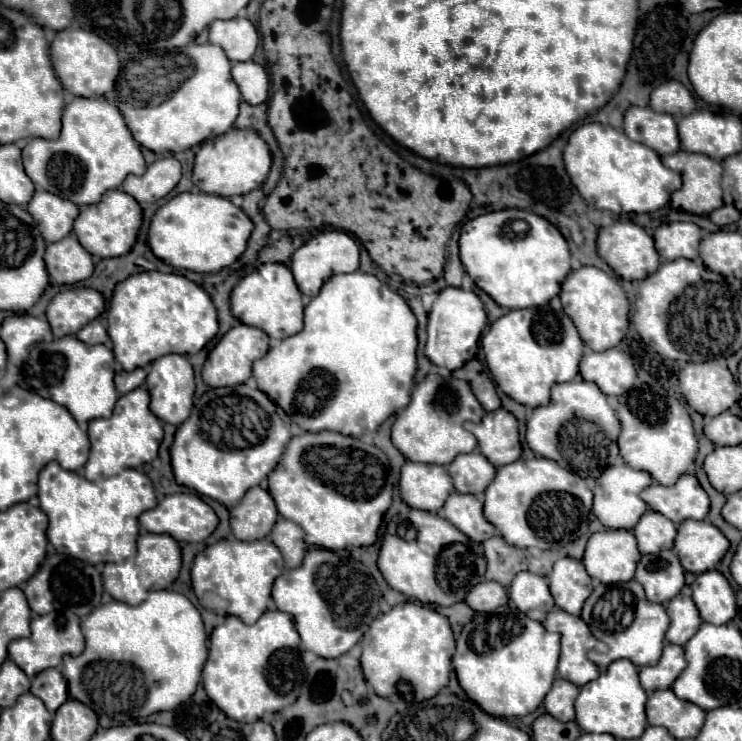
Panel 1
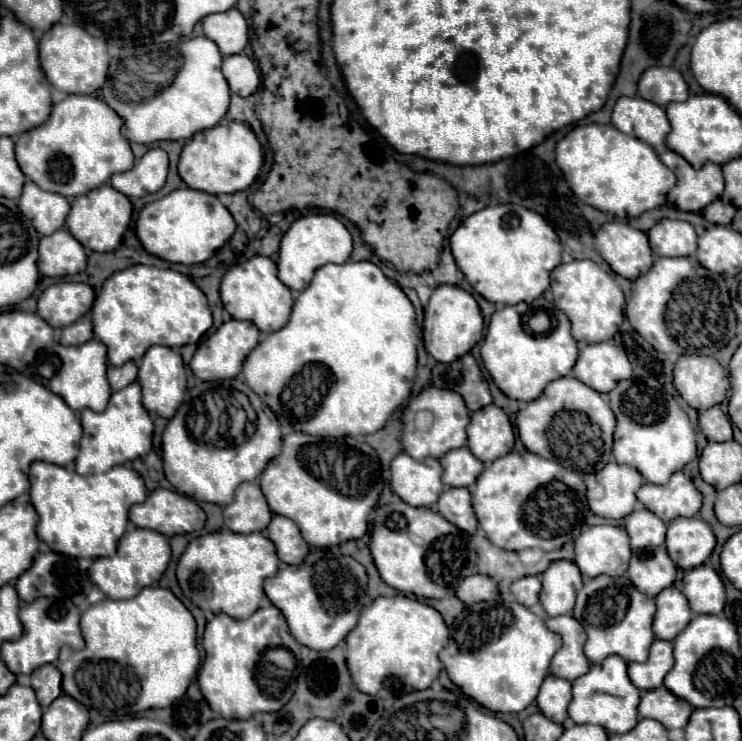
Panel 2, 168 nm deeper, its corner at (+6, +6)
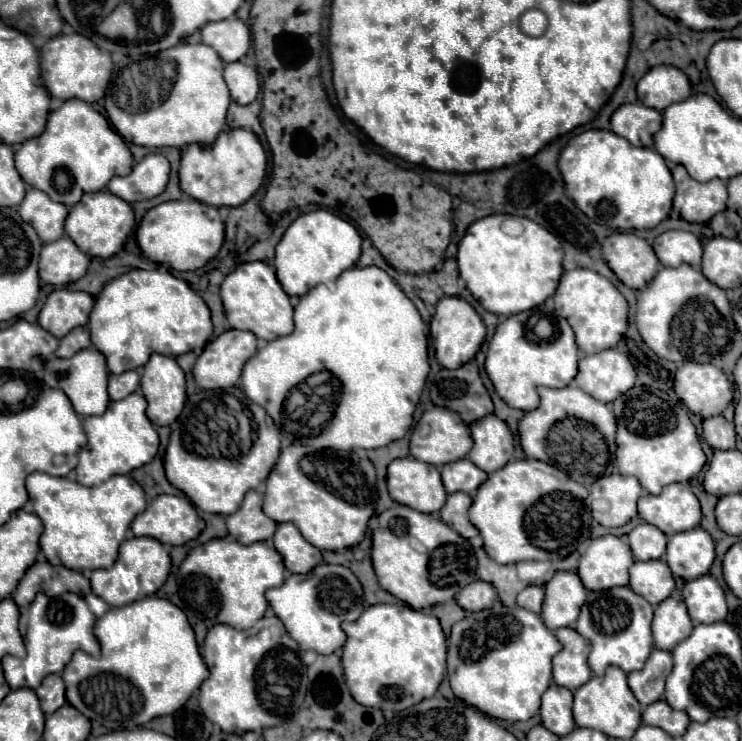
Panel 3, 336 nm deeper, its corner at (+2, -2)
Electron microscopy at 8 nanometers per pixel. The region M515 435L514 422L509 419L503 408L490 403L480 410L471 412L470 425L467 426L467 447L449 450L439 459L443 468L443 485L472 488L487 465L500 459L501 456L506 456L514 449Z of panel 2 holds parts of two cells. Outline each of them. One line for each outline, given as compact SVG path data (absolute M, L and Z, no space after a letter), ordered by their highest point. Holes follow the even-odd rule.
M490 403L471 412L470 425L467 426L467 448L487 466L514 449L515 435L514 422L503 408Z
M467 447L449 450L439 462L443 468L442 483L445 487L472 488L486 467Z

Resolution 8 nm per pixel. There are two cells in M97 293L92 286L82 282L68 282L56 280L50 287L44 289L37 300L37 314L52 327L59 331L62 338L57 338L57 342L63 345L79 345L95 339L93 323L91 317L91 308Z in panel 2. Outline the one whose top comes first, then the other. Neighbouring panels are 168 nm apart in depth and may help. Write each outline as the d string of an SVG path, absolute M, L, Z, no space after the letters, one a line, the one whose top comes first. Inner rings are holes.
M58 279L40 295L36 313L53 330L60 331L89 313L96 295L86 283Z
M86 313L73 324L64 327L59 334L62 334L62 338L57 338L57 342L63 345L79 345L95 339L91 313Z

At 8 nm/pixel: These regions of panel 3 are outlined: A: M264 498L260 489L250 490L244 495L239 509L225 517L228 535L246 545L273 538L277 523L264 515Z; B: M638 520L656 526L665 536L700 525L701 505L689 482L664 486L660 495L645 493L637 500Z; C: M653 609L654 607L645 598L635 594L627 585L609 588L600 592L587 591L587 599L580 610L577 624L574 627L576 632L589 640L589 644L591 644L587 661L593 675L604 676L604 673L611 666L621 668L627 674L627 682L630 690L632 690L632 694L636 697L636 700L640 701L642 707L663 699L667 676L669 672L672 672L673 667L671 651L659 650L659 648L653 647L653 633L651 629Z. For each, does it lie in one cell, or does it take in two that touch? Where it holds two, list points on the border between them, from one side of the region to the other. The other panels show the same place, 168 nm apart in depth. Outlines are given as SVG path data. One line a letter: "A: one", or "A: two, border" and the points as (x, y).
A: one
B: one
C: two, border (653, 647), (644, 660), (643, 665), (627, 675)

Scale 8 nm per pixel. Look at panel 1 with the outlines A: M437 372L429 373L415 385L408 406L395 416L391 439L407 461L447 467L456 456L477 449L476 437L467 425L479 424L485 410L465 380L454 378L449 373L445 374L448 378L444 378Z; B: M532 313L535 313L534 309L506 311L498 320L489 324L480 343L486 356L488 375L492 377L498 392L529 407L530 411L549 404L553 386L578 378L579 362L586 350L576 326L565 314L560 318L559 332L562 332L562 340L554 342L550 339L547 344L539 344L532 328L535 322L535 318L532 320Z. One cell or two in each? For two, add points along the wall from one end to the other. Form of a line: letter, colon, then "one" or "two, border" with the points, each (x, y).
A: one
B: one

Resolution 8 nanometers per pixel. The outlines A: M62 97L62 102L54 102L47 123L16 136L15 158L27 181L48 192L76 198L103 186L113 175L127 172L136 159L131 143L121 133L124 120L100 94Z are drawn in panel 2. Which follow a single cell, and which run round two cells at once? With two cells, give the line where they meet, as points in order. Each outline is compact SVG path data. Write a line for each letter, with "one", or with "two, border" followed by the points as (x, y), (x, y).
A: one

